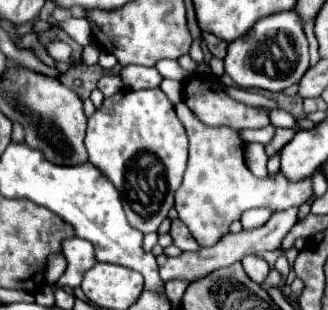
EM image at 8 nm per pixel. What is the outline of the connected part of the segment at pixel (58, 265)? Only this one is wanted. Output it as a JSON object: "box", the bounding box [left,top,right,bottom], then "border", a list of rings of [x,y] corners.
{"box":[45,255,67,283],"border":[[[53,255],[47,265],[49,265],[49,267],[47,267],[49,271],[45,273],[47,283],[55,283],[55,281],[63,275],[63,271],[65,271],[65,267],[67,267],[67,261],[65,261],[61,255],[57,255],[57,259],[55,259],[55,255]]]}

